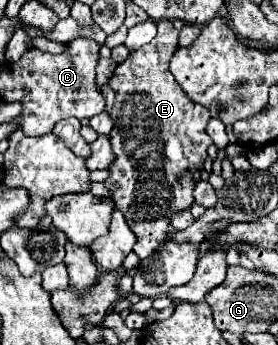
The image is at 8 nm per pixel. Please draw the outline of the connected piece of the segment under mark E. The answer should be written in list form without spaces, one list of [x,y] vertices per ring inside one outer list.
[[[158,21],[158,35],[148,45],[132,51],[108,81],[108,87],[116,93],[116,103],[110,113],[114,121],[110,143],[116,159],[108,167],[110,175],[104,187],[138,237],[134,253],[140,259],[150,257],[156,247],[166,241],[172,215],[192,207],[194,177],[190,167],[200,171],[208,157],[206,151],[212,145],[206,133],[206,125],[212,119],[210,111],[192,103],[168,69],[176,49],[178,31],[172,21]]]

